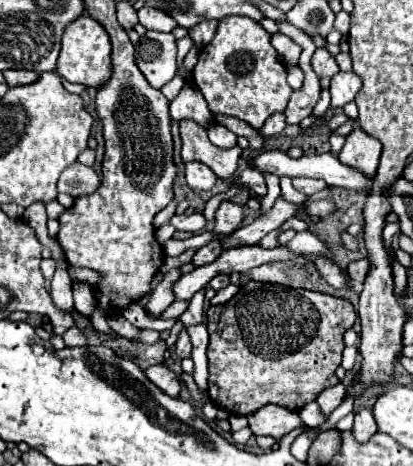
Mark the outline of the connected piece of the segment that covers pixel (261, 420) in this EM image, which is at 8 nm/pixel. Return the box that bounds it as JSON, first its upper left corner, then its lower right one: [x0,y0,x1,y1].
[249,405,303,439]

